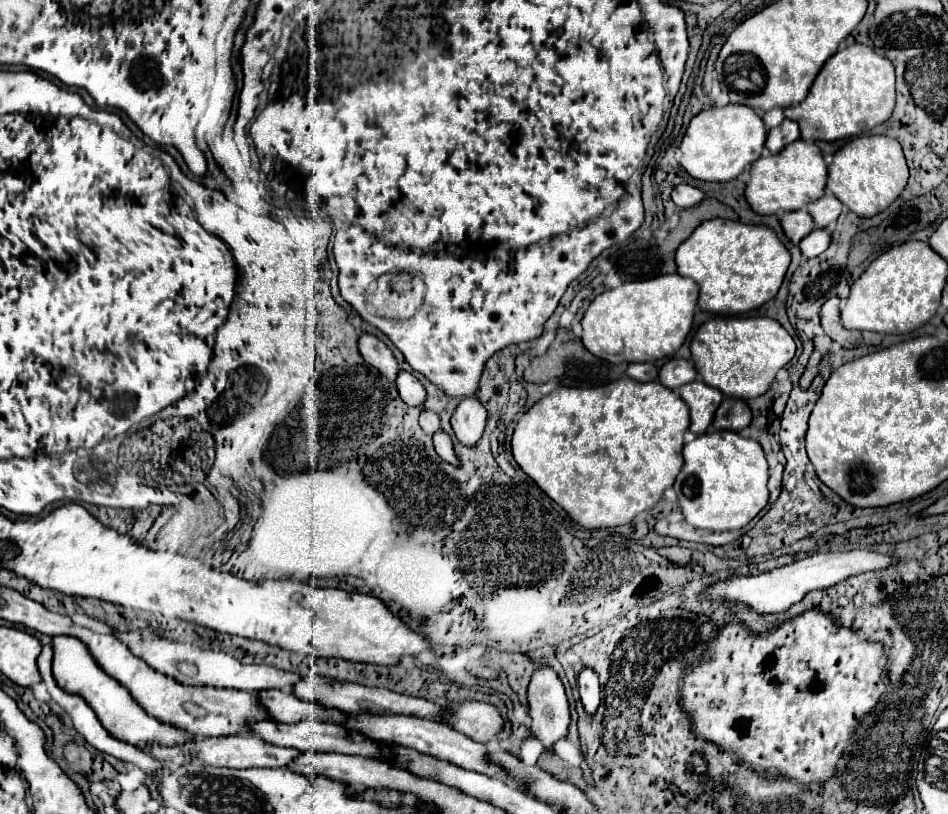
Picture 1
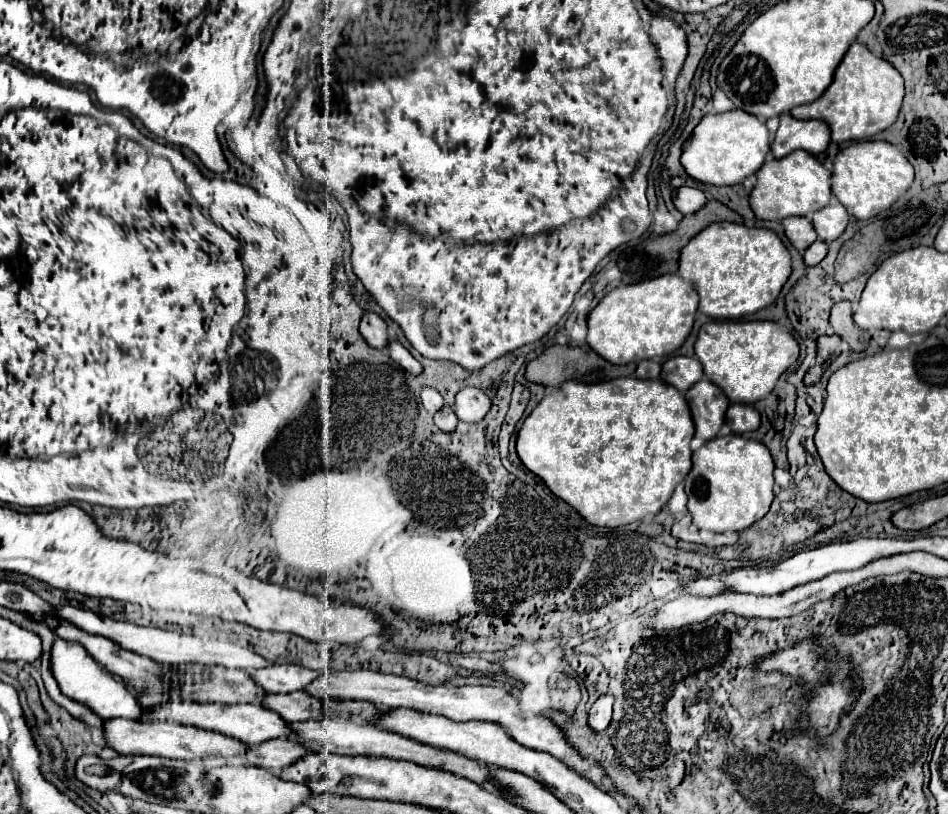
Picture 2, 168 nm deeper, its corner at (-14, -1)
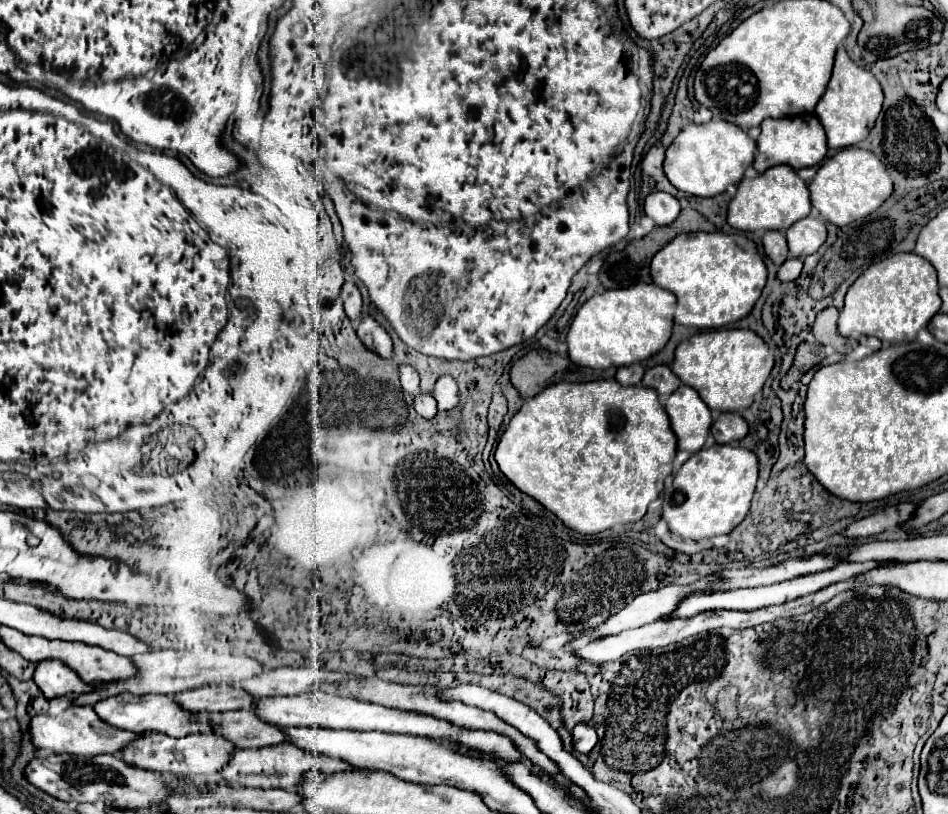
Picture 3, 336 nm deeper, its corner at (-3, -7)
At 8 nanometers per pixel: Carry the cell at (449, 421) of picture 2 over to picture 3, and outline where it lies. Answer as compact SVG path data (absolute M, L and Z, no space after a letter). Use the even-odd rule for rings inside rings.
M428 394L418 396L418 398L414 400L414 408L416 408L416 412L418 412L422 418L426 418L426 420L432 420L432 418L438 414L436 400L434 400L432 396L428 396Z

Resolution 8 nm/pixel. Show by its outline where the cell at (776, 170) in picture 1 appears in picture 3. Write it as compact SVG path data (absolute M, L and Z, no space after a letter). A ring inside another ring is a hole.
M778 164L768 168L756 178L744 178L738 186L736 196L728 208L728 224L742 232L764 232L764 230L786 230L794 222L810 214L810 190L806 182L796 174L794 168Z

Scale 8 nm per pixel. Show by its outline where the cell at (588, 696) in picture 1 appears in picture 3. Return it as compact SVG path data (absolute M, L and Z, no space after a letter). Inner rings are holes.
M576 724L576 728L572 730L572 736L574 736L574 748L582 754L588 754L598 740L598 734L592 728L592 724Z

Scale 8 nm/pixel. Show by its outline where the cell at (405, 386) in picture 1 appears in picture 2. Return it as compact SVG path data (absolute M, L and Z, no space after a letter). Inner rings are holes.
M389 340L389 344L387 344L387 352L389 352L389 356L399 364L399 366L403 366L407 372L411 372L411 374L421 374L421 364L411 356L411 352L399 342L399 340Z

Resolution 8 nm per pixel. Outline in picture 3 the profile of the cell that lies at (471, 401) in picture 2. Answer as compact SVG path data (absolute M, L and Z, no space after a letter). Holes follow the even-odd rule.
M440 376L440 380L434 386L434 398L438 402L440 412L450 412L460 406L460 396L458 396L458 386L452 376Z

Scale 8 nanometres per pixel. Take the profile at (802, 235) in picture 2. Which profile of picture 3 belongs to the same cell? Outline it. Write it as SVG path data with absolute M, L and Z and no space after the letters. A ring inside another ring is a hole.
M768 230L762 236L762 242L764 242L764 252L768 254L768 258L776 266L780 266L780 264L786 262L786 258L788 258L788 242L786 242L784 232L780 232L780 230Z

